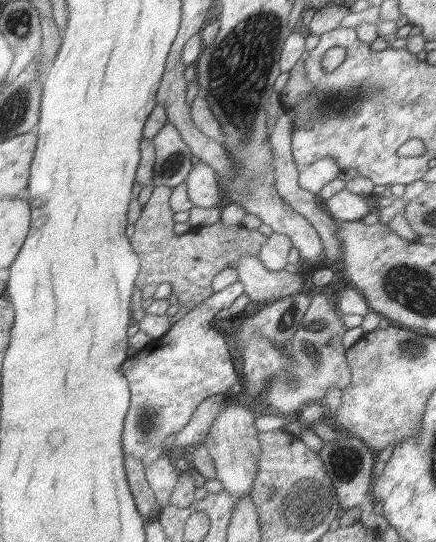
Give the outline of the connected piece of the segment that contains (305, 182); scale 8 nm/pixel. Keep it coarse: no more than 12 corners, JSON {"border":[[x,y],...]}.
{"border":[[330,157],[300,167],[298,187],[320,193],[342,173]]}

